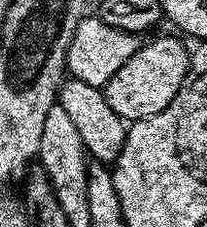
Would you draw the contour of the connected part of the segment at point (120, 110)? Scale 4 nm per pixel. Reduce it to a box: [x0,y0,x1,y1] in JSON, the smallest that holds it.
[103,35,191,121]

